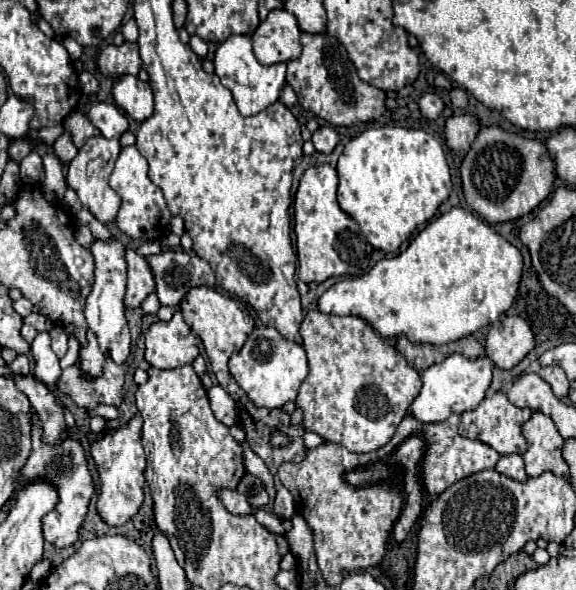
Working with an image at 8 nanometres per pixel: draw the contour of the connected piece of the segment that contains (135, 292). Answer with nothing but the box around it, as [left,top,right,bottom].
[125,249,155,309]

